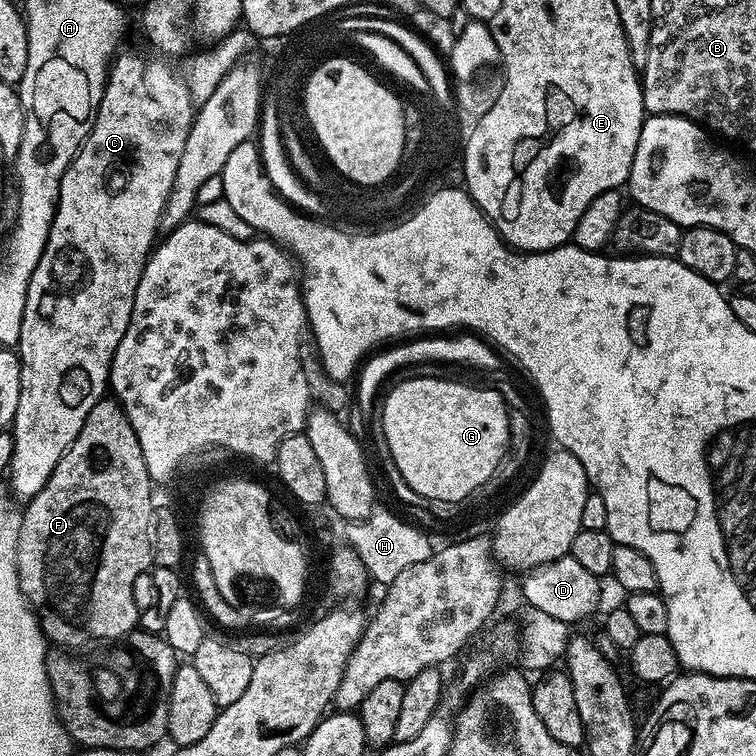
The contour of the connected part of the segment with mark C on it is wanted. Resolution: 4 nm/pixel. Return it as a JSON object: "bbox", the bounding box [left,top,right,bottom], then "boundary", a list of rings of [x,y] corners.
{"bbox":[6,52,194,502],"boundary":[[[122,52],[111,61],[108,69],[108,81],[104,84],[104,93],[100,99],[100,106],[96,109],[88,137],[80,145],[80,151],[72,159],[72,165],[64,171],[64,177],[60,183],[60,201],[56,203],[56,213],[54,214],[54,222],[50,226],[48,241],[44,247],[42,258],[28,283],[26,306],[22,314],[22,330],[18,345],[20,397],[18,398],[16,418],[10,425],[14,454],[6,473],[6,480],[10,485],[11,493],[24,502],[31,500],[38,494],[38,490],[42,490],[42,486],[46,486],[50,474],[54,474],[54,466],[58,466],[58,462],[64,457],[66,450],[74,442],[74,438],[78,438],[78,430],[82,430],[82,422],[86,422],[90,410],[94,410],[94,406],[99,400],[105,399],[106,389],[109,387],[112,375],[112,359],[118,350],[118,342],[122,342],[122,334],[126,334],[126,326],[130,326],[130,314],[134,310],[134,294],[138,290],[142,270],[146,266],[148,257],[152,255],[154,243],[157,241],[156,232],[158,233],[161,229],[160,219],[170,196],[174,174],[178,174],[178,158],[182,158],[182,146],[186,146],[186,138],[192,125],[194,105],[189,85],[185,81],[183,84],[172,73],[171,66],[164,60],[147,60],[146,57],[139,56],[136,52]]]}

